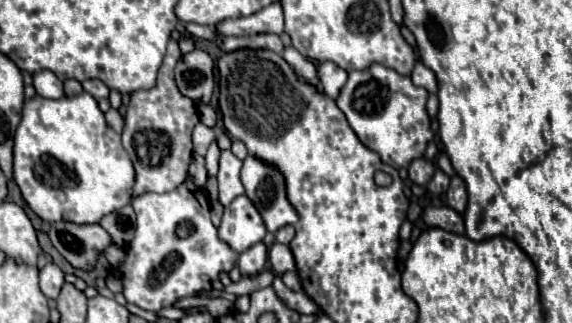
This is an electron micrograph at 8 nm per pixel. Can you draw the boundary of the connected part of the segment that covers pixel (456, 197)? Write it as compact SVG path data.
M453 175L451 177L451 185L447 191L447 205L451 209L455 209L459 215L465 213L465 205L467 205L467 191L465 191L465 183L461 177Z

